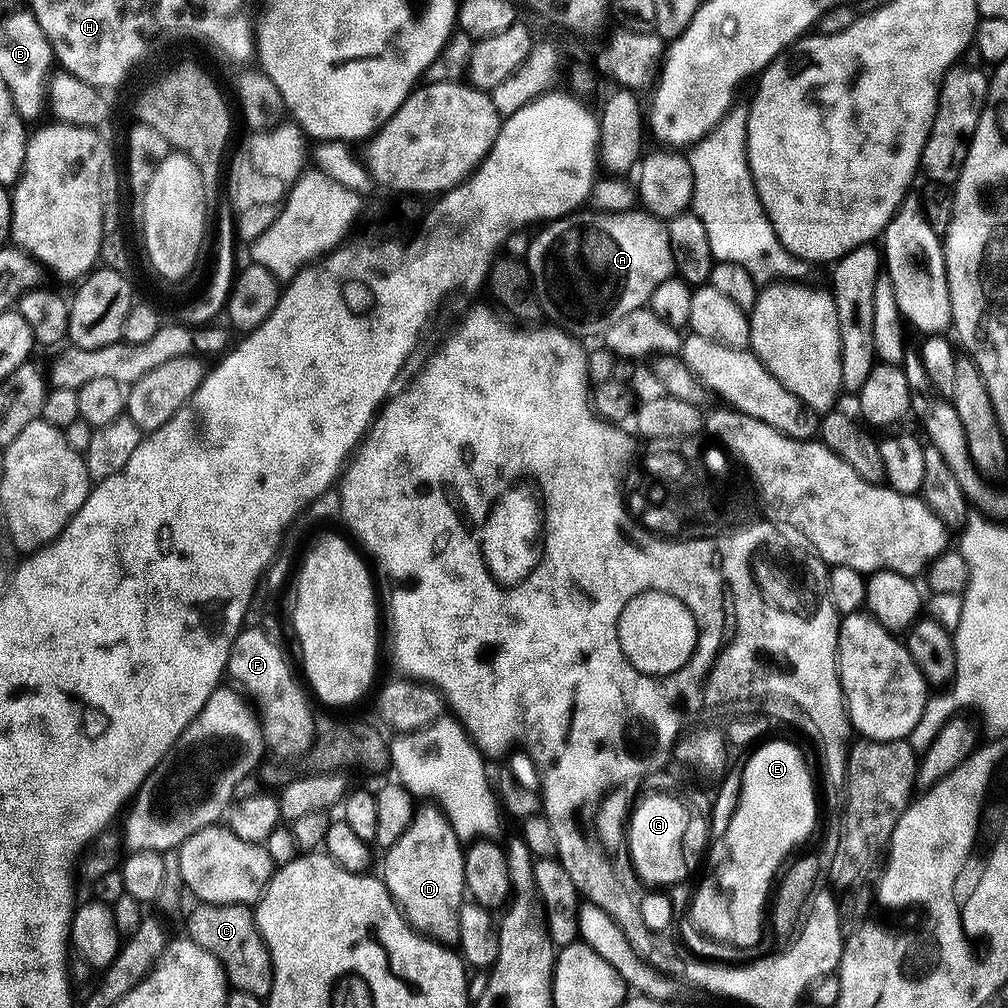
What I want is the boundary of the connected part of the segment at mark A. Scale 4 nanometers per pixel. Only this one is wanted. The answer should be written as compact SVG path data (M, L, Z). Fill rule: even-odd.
M647 210L584 211L545 223L526 255L530 288L541 313L552 308L555 323L576 338L599 337L630 310L645 307L650 294L674 272L665 221Z

